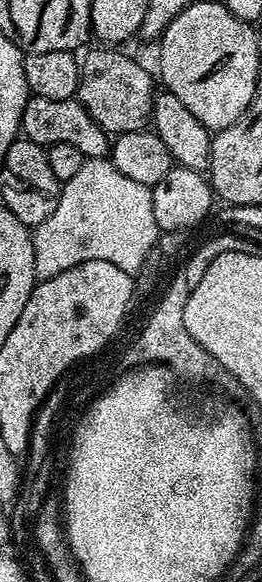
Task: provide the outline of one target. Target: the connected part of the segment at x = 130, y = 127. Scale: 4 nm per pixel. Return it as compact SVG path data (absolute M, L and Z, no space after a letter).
M91 47L91 52L81 57L77 100L108 134L143 131L151 123L156 95L149 70L140 61L125 56L122 50L97 47Z

